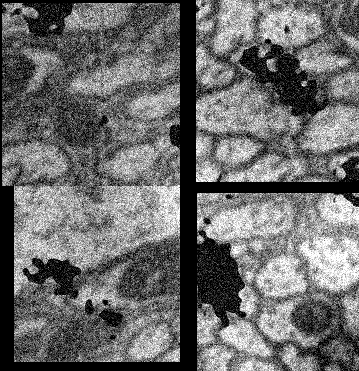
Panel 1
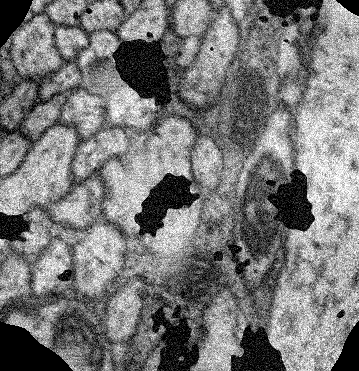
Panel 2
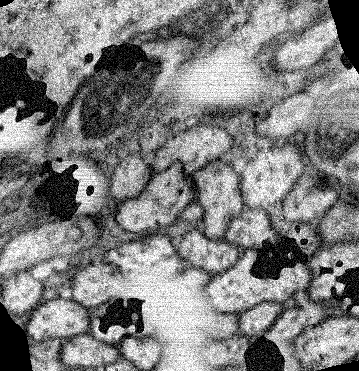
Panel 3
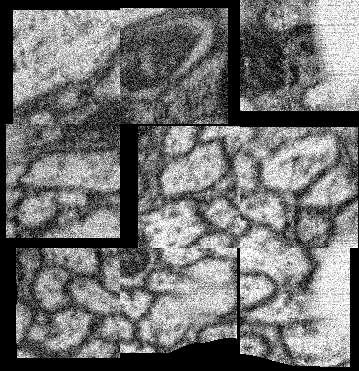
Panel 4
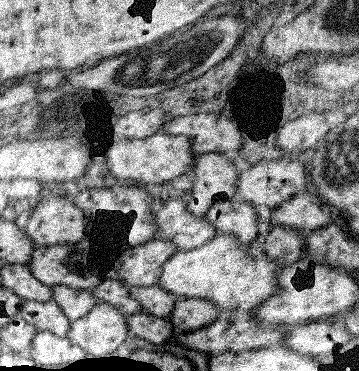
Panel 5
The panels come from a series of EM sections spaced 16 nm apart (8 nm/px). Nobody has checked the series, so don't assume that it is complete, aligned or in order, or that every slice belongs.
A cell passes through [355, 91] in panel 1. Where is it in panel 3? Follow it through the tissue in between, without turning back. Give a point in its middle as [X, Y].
[342, 225]

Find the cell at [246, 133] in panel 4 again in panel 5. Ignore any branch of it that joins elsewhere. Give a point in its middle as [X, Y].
[209, 134]

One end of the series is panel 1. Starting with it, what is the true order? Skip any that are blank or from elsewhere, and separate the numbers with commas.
1, 3, 2, 5, 4

